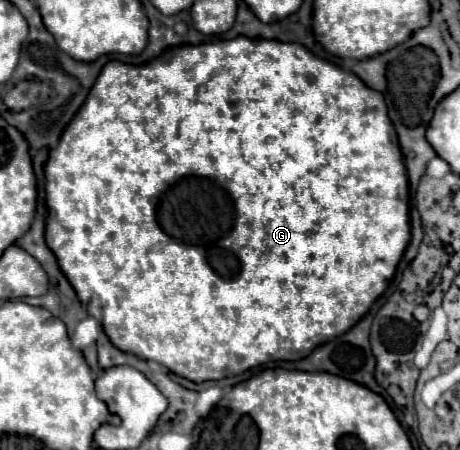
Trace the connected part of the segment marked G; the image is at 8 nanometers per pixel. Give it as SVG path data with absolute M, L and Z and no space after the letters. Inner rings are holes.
M236 37L228 43L226 41L214 41L214 43L200 43L200 45L170 47L160 57L156 57L156 59L144 63L144 65L128 65L128 63L120 63L120 61L106 63L104 69L100 71L94 87L90 89L84 105L80 107L76 117L70 121L68 129L62 133L58 147L54 147L50 151L48 161L44 165L44 177L46 177L46 207L48 207L44 239L46 239L46 245L52 249L52 253L56 255L56 259L60 263L60 269L64 271L64 275L68 277L72 287L76 289L76 295L80 297L86 311L102 323L104 333L108 335L108 339L120 351L134 353L134 355L138 355L142 359L148 359L148 361L156 361L156 363L164 365L166 369L170 369L172 373L176 373L180 377L186 377L194 383L202 383L202 381L208 381L208 379L222 379L226 375L226 371L240 373L244 369L252 369L252 367L264 365L268 361L300 361L300 359L308 357L308 353L312 351L312 349L308 349L310 345L314 347L314 345L324 343L332 337L338 337L340 333L346 333L370 309L370 305L386 291L390 279L396 273L396 265L398 265L398 261L400 261L400 257L402 257L402 253L404 253L404 249L410 241L406 167L402 163L400 147L394 143L394 127L388 119L388 109L386 109L384 97L378 91L372 91L370 87L366 87L360 81L360 77L356 77L354 73L342 71L340 67L308 53L298 43L278 43L278 41L266 41L266 39L258 41L258 39ZM214 73L220 73L218 77L230 77L230 81L228 79L216 79L218 83L210 85L210 79L214 77Z

